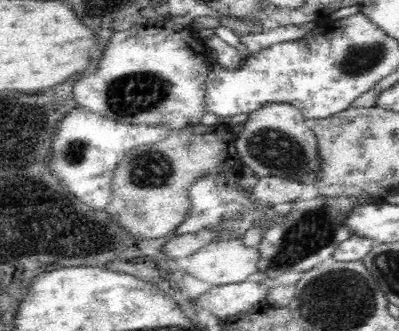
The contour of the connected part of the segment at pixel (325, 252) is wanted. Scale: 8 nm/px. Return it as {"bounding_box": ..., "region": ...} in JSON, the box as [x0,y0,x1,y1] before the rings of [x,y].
{"bounding_box":[258,194,380,280],"region":[[[317,194],[313,199],[300,199],[291,202],[291,209],[283,216],[281,223],[273,224],[263,234],[259,245],[261,259],[258,267],[260,274],[275,280],[284,273],[305,272],[330,259],[339,245],[354,236],[348,223],[353,209],[363,208],[380,201],[358,199],[357,196]]]}

